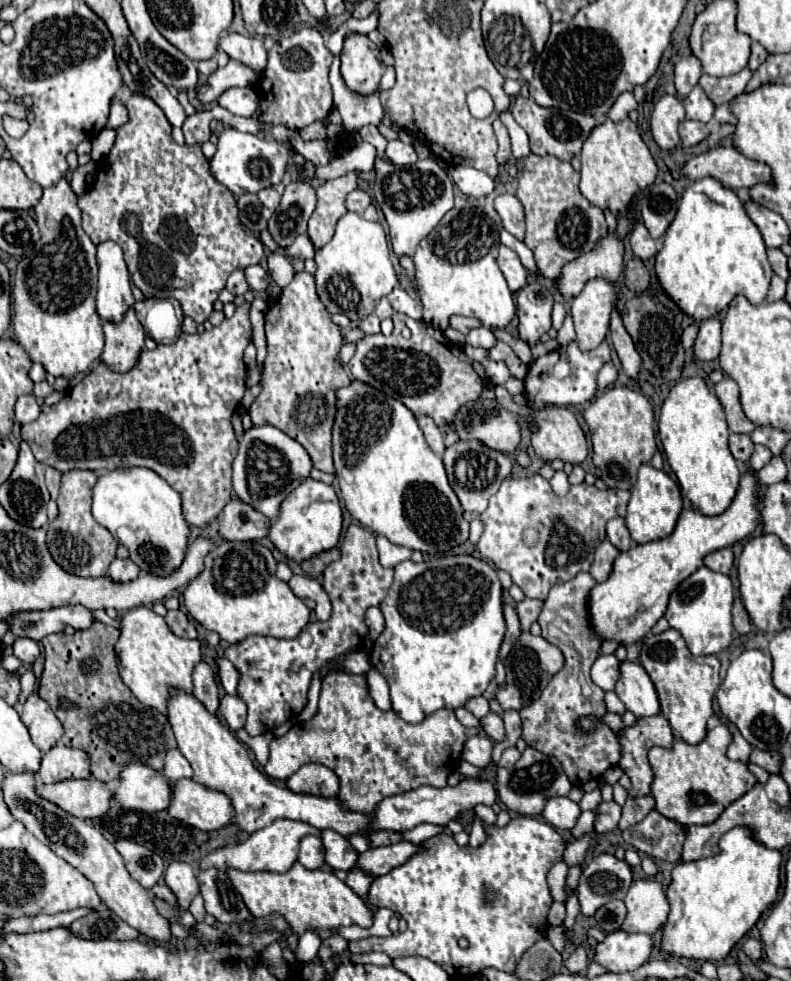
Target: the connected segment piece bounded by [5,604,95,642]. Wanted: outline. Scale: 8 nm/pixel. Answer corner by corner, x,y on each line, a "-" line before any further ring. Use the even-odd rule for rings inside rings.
69,604
49,610
19,612
5,622
15,638
31,638
39,642
49,634
63,632
65,626
73,626
75,630
81,630
81,628
89,628
89,624
93,624
95,620
87,608
81,608
79,604
77,606

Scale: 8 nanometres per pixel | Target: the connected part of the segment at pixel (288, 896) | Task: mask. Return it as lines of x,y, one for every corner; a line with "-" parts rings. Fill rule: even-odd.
295,862
287,872
241,872
237,868
227,868
227,876
233,888
243,896
245,906
255,918
269,916
273,912
285,916
295,934
303,934
309,928
319,930
321,938
329,938
331,930
339,926
359,924
369,928
373,924
373,910
345,884
333,870
307,870

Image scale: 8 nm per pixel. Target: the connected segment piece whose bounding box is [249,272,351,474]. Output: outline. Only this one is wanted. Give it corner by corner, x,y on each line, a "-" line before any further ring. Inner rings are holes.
297,272
293,282
285,286
279,294
279,300
265,314
265,332
267,332
267,358
263,372
263,388
257,400
249,408
249,416
255,426
271,424
293,436
299,444
305,444
313,466
323,472
335,472
333,454
331,454
331,426
335,420
335,392
337,388
349,384
349,372
337,364
337,352
341,348
339,326
331,322
331,314
325,310
321,300
317,300
315,280
307,272

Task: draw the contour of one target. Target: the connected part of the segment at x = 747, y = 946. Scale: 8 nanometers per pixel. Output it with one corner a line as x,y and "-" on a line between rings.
747,938
743,944
743,952
751,958
751,960
761,960
763,958
763,948
761,942
755,938

